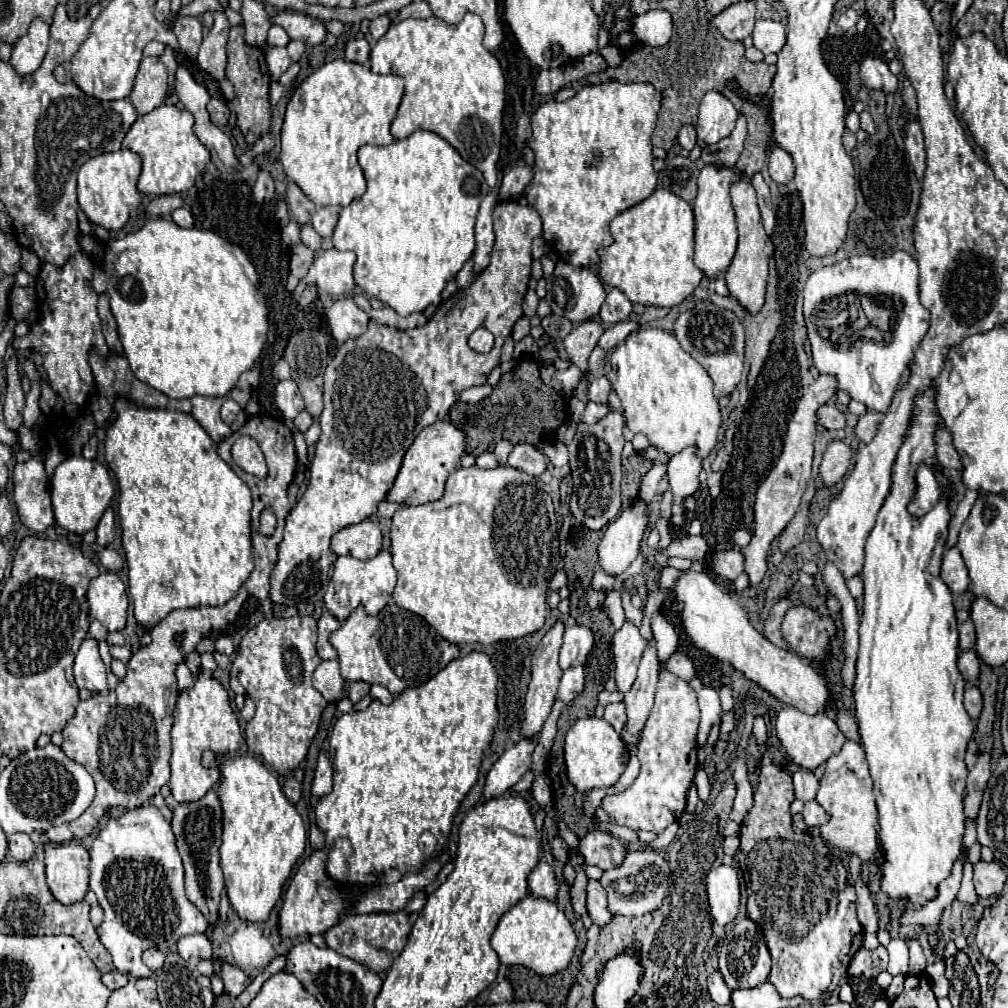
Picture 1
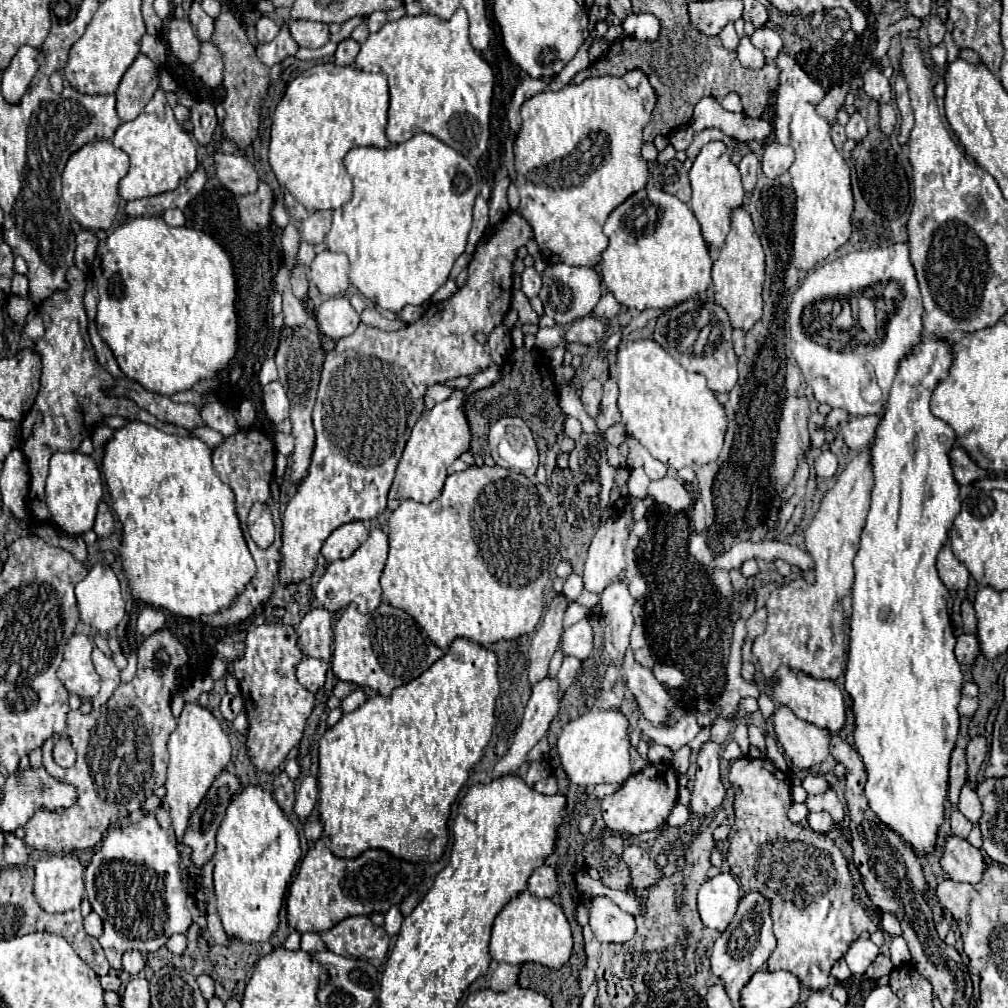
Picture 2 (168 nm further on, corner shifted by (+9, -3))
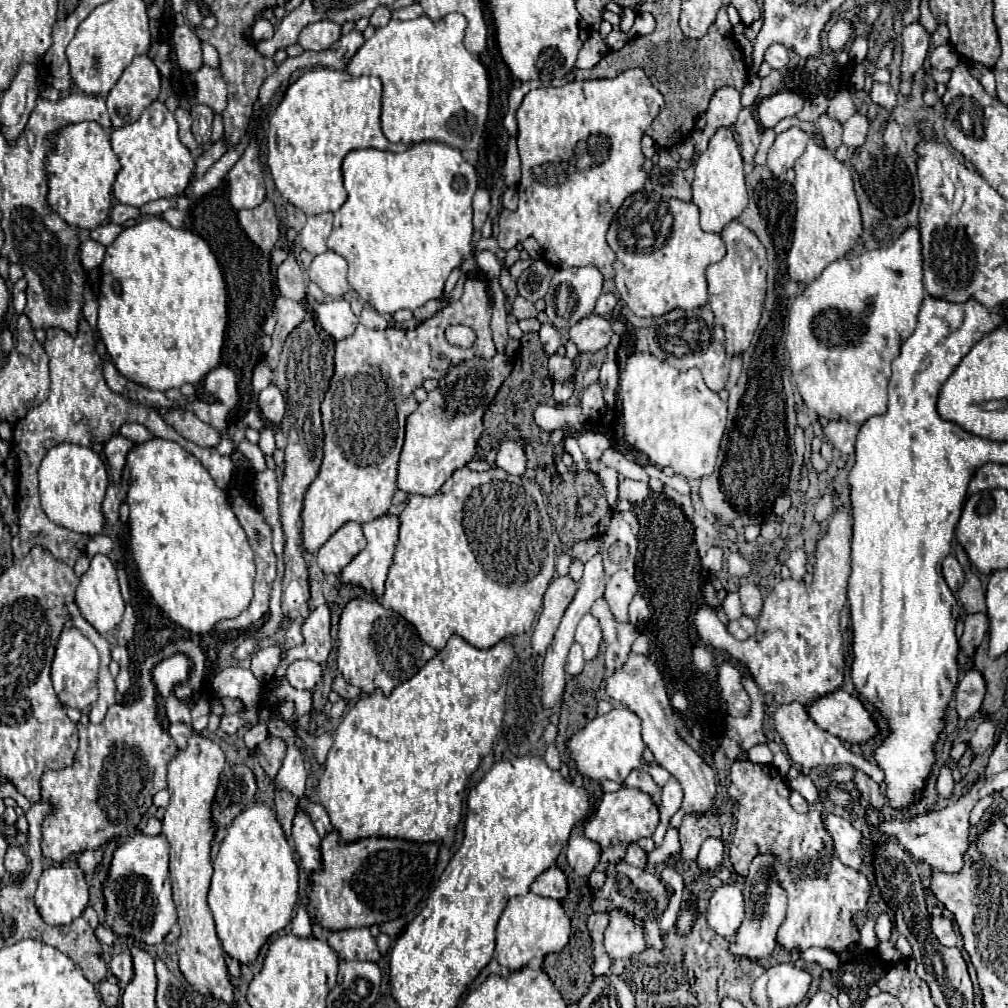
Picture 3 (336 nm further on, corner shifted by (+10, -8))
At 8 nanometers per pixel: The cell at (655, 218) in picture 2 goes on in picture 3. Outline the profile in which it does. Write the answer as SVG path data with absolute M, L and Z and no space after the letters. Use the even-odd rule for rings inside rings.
M634 192L620 206L608 230L608 246L616 252L616 288L636 316L662 316L674 308L694 310L708 302L706 268L722 260L726 246L720 234L700 228L694 202L662 198L656 192Z

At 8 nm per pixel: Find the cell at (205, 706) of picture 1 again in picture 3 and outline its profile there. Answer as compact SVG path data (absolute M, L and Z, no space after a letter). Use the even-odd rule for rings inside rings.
M192 732L188 748L180 750L168 764L168 792L170 804L162 820L162 834L170 842L169 870L172 876L172 894L178 912L178 966L186 982L204 996L222 1000L230 1006L236 1004L230 974L224 962L224 952L214 930L212 912L206 904L206 892L212 876L210 846L214 840L214 820L212 820L212 800L220 782L220 772L224 768L224 752L208 736Z

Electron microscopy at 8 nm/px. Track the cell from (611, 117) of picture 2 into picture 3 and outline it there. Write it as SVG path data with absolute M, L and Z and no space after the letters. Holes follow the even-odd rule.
M632 68L632 70L626 70L622 74L618 74L616 78L612 80L572 80L560 88L536 88L536 90L530 90L522 104L518 106L518 112L516 112L516 120L518 120L518 152L520 152L520 160L522 160L522 180L518 184L518 192L520 192L520 204L518 204L518 210L516 212L502 212L500 214L500 234L498 234L498 244L500 248L504 250L510 250L514 248L518 242L526 240L528 236L536 238L538 244L542 246L544 250L544 258L550 260L550 264L554 266L566 266L566 268L578 268L578 266L596 266L602 276L606 280L612 280L614 278L614 260L616 260L616 254L614 250L606 244L606 232L608 232L608 224L612 222L614 214L618 212L618 208L622 206L624 198L630 196L632 192L638 192L644 188L644 182L646 182L646 172L642 168L644 164L644 154L640 150L640 138L644 136L644 132L650 128L652 120L658 116L660 108L664 106L664 98L662 94L652 86L652 82L648 80L648 76L644 74L644 70L640 68ZM586 158L586 166L582 166L580 162ZM538 184L538 190L534 190L532 186Z

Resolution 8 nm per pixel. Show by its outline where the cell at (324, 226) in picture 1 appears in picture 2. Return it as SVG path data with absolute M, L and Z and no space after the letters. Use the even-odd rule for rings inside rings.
M315 211L305 221L301 221L301 239L307 243L323 243L331 227L331 211Z

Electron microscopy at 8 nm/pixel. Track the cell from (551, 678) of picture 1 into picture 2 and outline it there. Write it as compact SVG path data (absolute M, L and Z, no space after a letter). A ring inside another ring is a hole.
M557 595L547 607L547 613L541 625L535 631L535 637L529 647L529 683L531 687L547 677L549 661L557 651L561 633L563 633L563 613L567 609L567 599Z

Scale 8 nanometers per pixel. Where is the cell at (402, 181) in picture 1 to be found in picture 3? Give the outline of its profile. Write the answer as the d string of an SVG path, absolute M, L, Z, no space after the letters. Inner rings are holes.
M420 142L416 146L412 146L406 152L384 152L384 150L376 150L376 148L366 148L366 150L352 150L346 154L344 162L342 162L342 174L344 174L344 188L348 192L348 200L344 202L344 206L334 214L334 230L328 238L328 248L334 250L336 254L340 254L342 258L346 258L348 262L348 282L350 286L356 290L356 294L368 302L372 308L376 308L380 314L394 314L396 310L408 308L408 310L416 310L420 306L424 306L428 300L434 298L442 298L444 292L444 282L448 278L448 274L460 266L466 258L472 258L472 196L478 189L478 178L476 170L472 164L468 164L460 150L450 148L448 144L442 142Z

